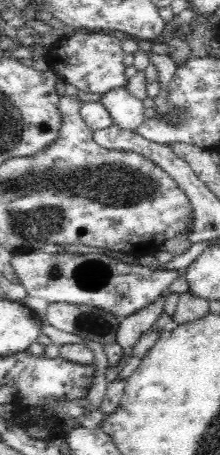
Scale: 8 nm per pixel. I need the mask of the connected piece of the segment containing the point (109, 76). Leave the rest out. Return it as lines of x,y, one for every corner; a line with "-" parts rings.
76,31
72,36
58,39
44,57
48,61
49,69
68,85
74,85
84,93
104,95
116,87
124,87
127,84
124,56
120,37
98,31

